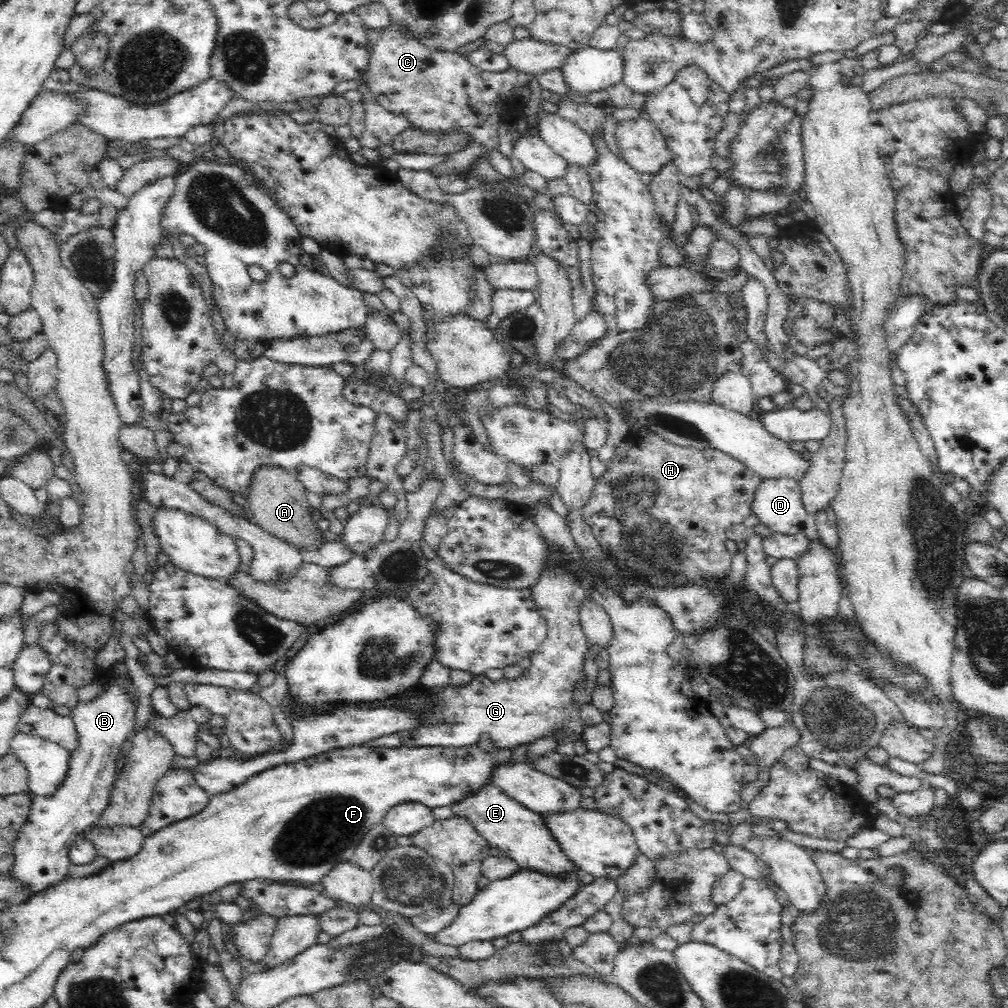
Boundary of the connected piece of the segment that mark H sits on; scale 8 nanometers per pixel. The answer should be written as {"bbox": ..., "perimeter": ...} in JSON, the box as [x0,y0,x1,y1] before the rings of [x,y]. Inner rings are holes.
{"bbox":[580,434,763,589],"perimeter":[[[653,434],[644,437],[630,435],[614,448],[613,456],[606,463],[606,472],[602,477],[596,479],[590,500],[580,510],[581,517],[588,526],[591,526],[591,531],[598,539],[600,546],[609,554],[617,566],[617,570],[627,578],[630,585],[635,586],[639,582],[640,585],[650,587],[650,589],[682,589],[691,585],[716,585],[716,582],[719,583],[730,574],[730,566],[732,566],[733,555],[728,552],[724,545],[727,540],[726,530],[733,524],[743,523],[753,513],[754,494],[756,494],[762,480],[763,478],[750,470],[750,467],[718,450],[706,449],[702,451],[688,446],[682,448],[663,441]]]}

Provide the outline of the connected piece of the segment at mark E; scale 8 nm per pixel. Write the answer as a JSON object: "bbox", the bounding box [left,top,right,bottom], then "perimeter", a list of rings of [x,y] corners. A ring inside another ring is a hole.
{"bbox":[451,782,577,878],"perimeter":[[[491,782],[453,802],[451,807],[454,817],[469,822],[492,848],[499,848],[503,855],[515,860],[520,868],[558,875],[558,878],[562,878],[563,874],[574,867],[577,869],[577,866],[562,854],[561,848],[546,828],[541,816],[510,798]]]}

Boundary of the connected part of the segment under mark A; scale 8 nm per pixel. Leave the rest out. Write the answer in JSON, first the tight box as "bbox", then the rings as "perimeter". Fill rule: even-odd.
{"bbox":[246,465,322,547],"perimeter":[[[262,465],[252,473],[246,498],[247,509],[252,512],[262,530],[293,547],[317,545],[322,541],[322,535],[317,523],[310,520],[305,491],[294,472],[276,465]]]}

